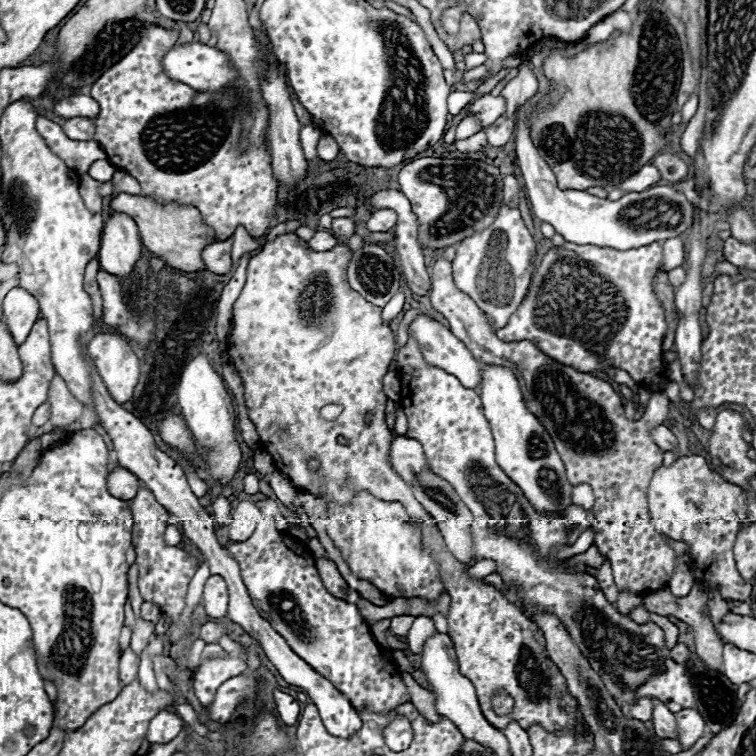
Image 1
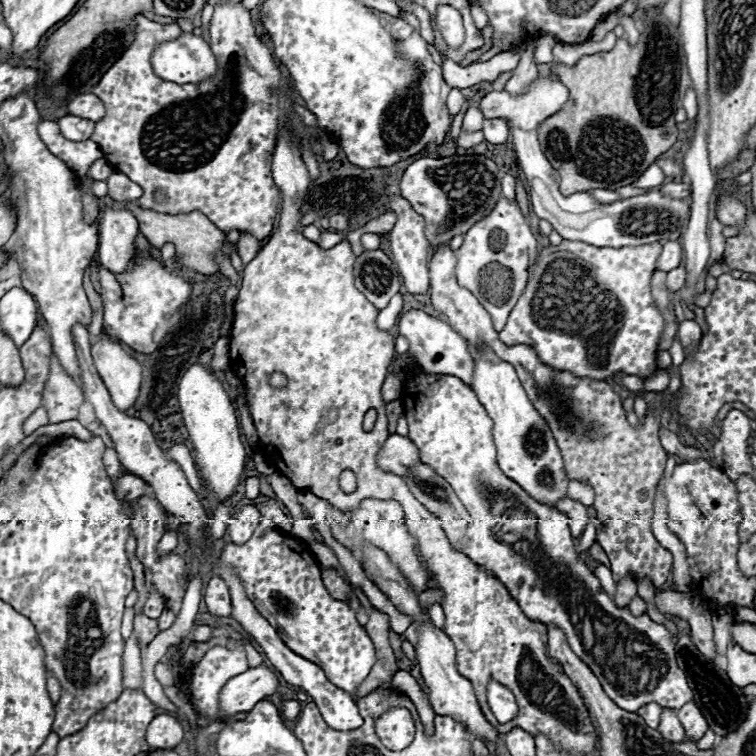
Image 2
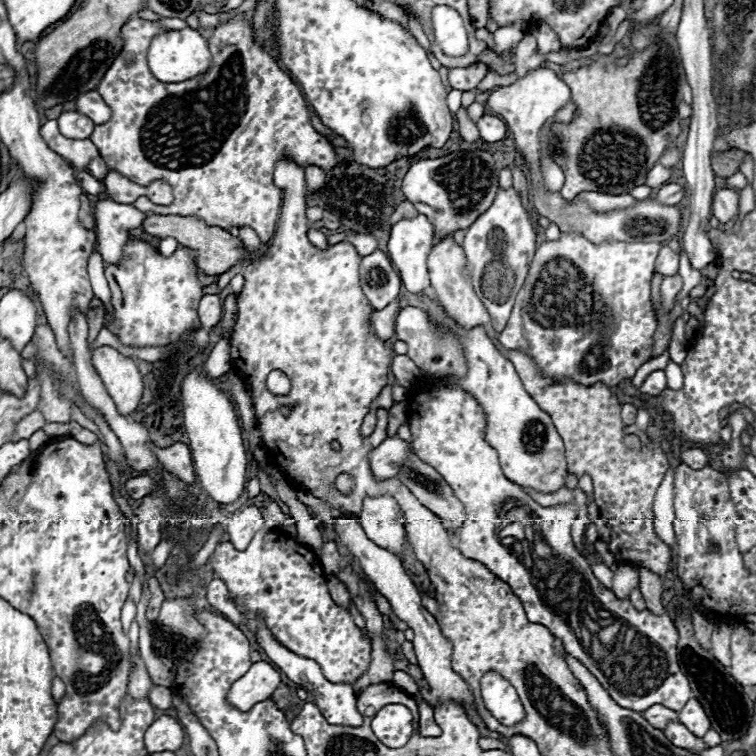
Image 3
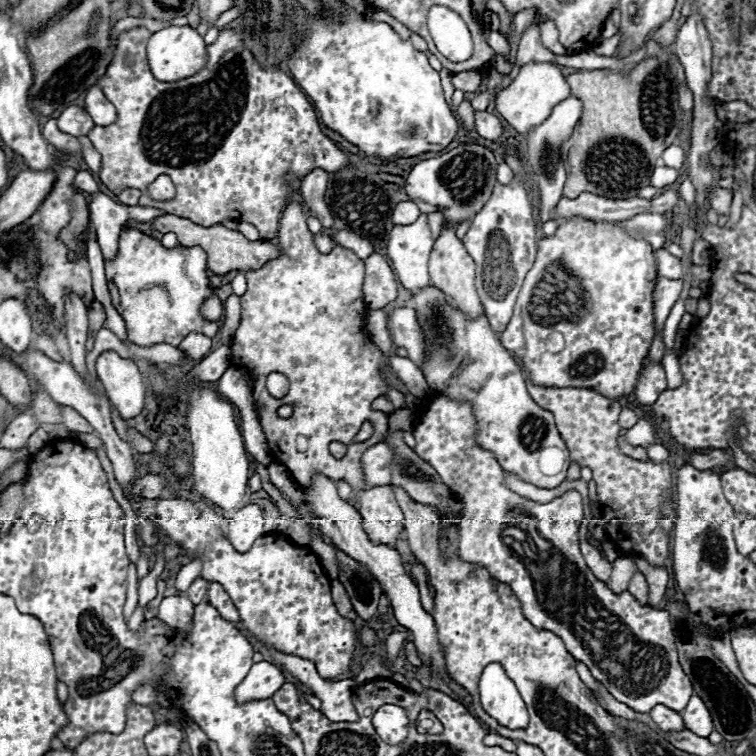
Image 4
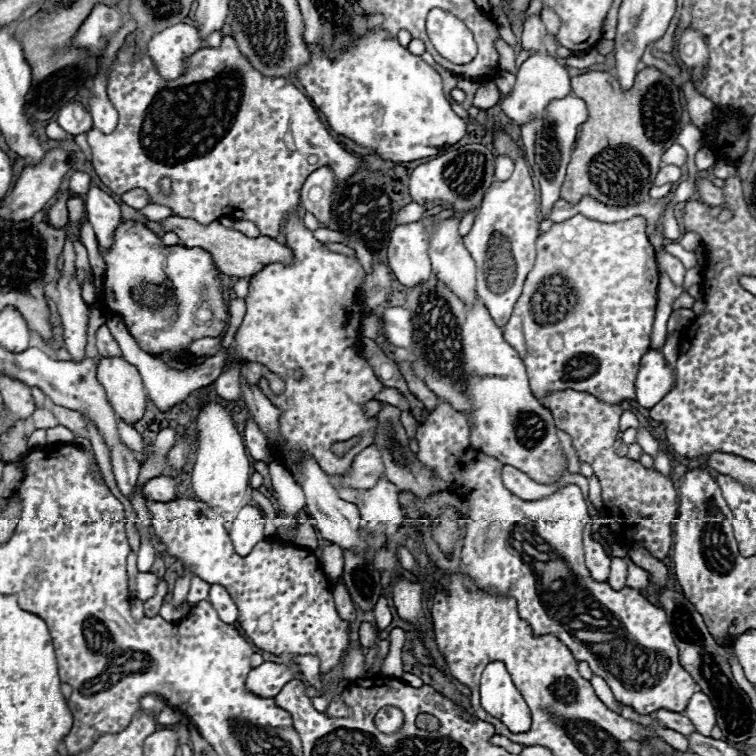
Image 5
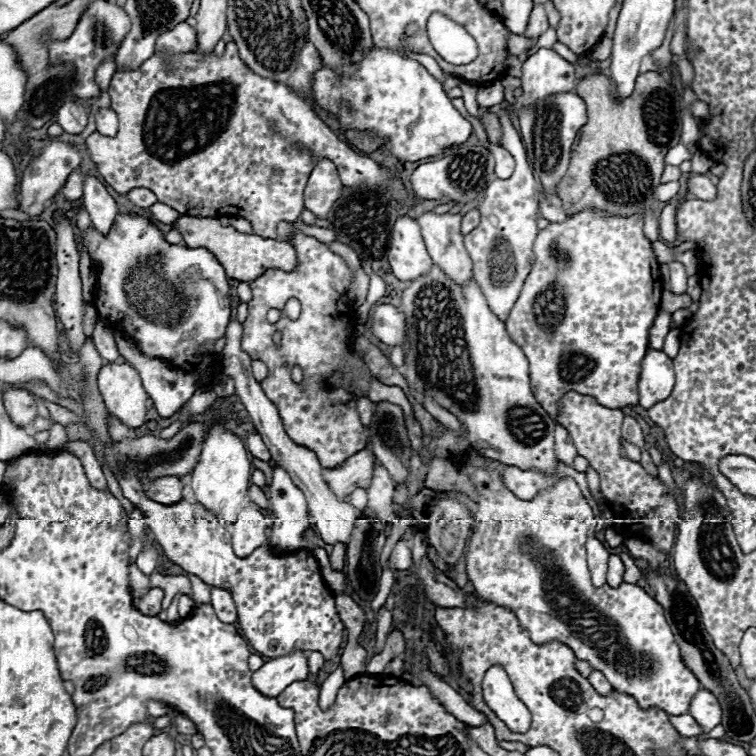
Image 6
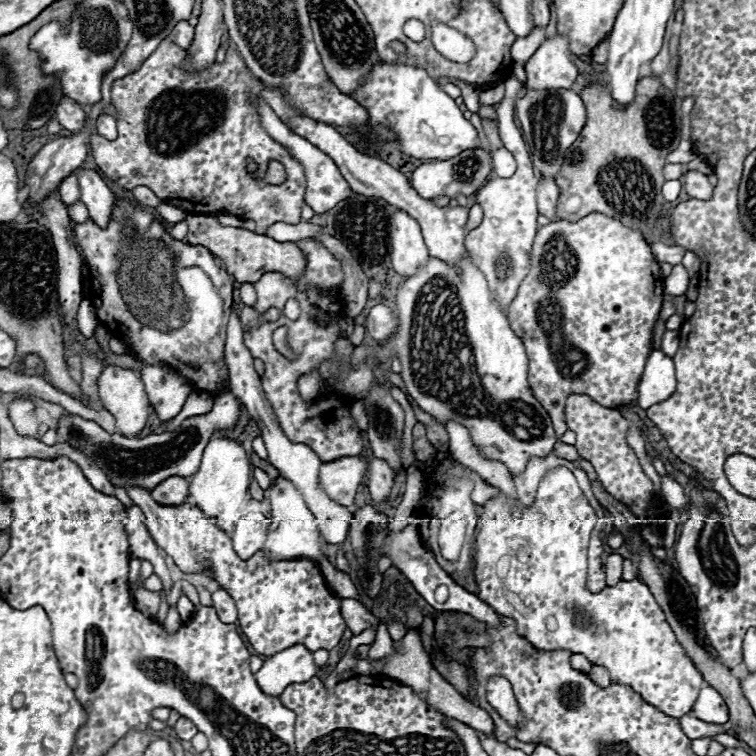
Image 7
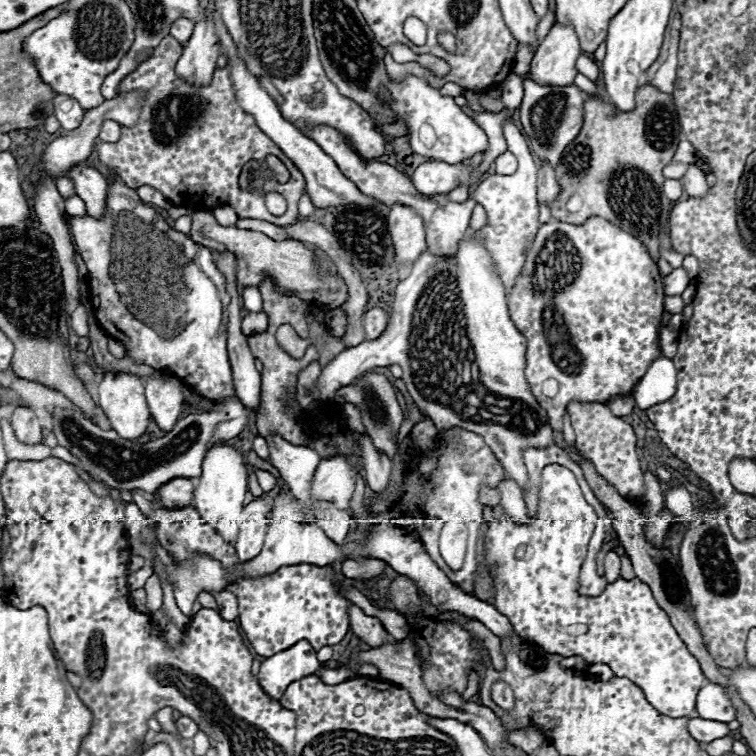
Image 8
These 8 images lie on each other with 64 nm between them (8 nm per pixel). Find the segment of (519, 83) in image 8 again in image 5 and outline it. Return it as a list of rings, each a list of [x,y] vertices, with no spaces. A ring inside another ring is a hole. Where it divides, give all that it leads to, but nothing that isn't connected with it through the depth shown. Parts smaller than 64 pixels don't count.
[[[524,156],[516,158],[516,170],[512,174],[510,180],[506,182],[492,182],[492,186],[488,188],[478,212],[476,212],[476,222],[472,226],[472,230],[464,236],[464,244],[468,248],[468,252],[472,254],[474,262],[476,262],[476,290],[480,300],[486,304],[488,312],[492,314],[494,322],[498,326],[504,326],[512,314],[512,308],[516,304],[516,300],[522,294],[522,284],[528,276],[528,272],[534,266],[534,258],[536,258],[536,250],[534,250],[534,242],[538,238],[538,204],[536,204],[536,188],[532,184],[532,176],[530,176],[530,168],[524,160]]]

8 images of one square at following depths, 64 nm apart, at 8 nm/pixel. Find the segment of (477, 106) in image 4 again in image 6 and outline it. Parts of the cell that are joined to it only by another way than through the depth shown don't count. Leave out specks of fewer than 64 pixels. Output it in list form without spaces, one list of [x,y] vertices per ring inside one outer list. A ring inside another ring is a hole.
[[[494,82],[492,86],[480,88],[478,90],[478,104],[482,108],[490,108],[494,104],[502,104],[504,102],[504,86],[502,82]]]

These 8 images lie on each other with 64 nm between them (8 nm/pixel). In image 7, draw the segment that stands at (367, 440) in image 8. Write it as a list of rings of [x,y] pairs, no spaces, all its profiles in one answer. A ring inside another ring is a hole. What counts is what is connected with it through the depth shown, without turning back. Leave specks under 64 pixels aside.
[[[368,454],[368,490],[372,500],[376,504],[382,504],[388,498],[392,484],[394,484],[394,470],[388,466],[388,462]]]

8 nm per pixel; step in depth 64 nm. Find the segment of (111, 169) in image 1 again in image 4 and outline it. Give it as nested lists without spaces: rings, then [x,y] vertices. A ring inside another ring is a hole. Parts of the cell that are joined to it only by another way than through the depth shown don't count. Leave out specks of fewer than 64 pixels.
[[[86,136],[78,137],[78,140],[82,142],[84,160],[87,162],[86,164],[94,173],[98,173],[101,162],[100,154],[94,149],[92,143],[88,138],[86,138]]]

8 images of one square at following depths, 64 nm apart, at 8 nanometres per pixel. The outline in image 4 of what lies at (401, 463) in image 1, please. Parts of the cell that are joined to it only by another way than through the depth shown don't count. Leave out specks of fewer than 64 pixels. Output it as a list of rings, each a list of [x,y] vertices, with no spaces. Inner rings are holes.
[[[378,442],[362,454],[362,472],[364,472],[366,486],[390,484],[388,462],[392,460],[392,456],[394,456],[394,450],[386,442]]]

